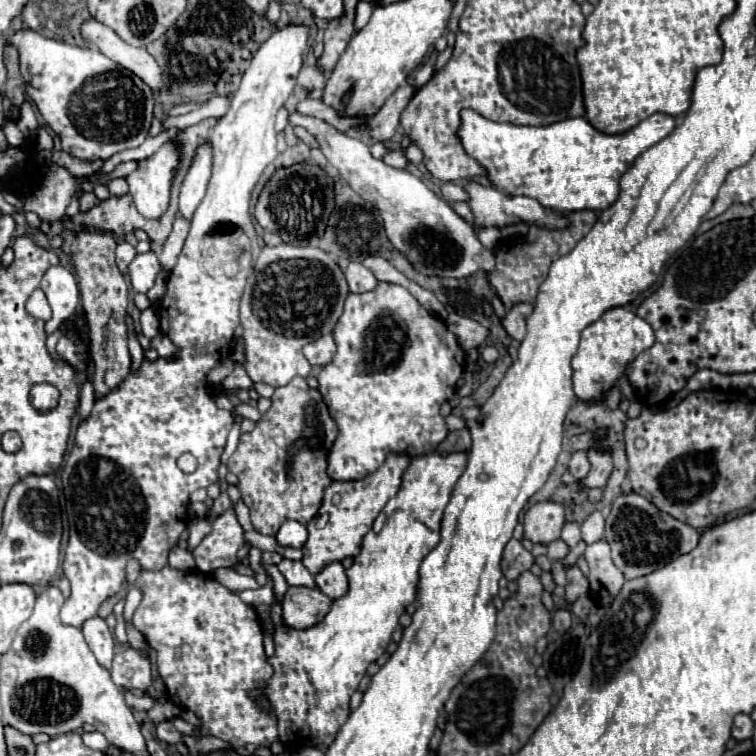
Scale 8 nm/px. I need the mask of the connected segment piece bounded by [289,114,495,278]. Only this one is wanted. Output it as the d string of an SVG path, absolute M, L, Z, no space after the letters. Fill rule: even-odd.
M289 114L289 124L303 126L317 138L325 158L329 164L333 164L339 176L347 180L347 184L359 192L359 196L377 208L379 216L383 218L387 238L419 274L439 278L467 278L479 270L491 272L495 268L495 256L483 248L475 230L441 196L427 188L421 178L405 170L395 170L383 160L375 160L367 144L345 136L323 120Z

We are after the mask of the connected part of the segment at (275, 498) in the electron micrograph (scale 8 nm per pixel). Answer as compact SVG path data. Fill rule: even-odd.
M295 376L287 386L275 388L271 408L257 422L255 430L241 434L239 446L227 466L239 478L239 492L251 510L257 532L273 536L285 520L307 524L319 510L323 490L331 484L327 476L327 452L337 438L337 426L329 416L319 390L307 386L305 378Z

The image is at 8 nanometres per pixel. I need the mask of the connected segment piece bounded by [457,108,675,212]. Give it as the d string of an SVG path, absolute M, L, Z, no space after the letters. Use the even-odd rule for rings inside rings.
M465 108L461 112L461 124L457 128L459 142L463 144L465 152L477 160L479 166L487 170L489 182L507 192L507 196L531 196L543 204L543 208L553 212L575 212L575 210L605 210L609 208L619 196L619 178L623 172L635 162L639 154L647 148L663 140L675 128L675 118L667 114L653 114L647 120L639 122L625 134L603 134L595 130L583 116L581 118L567 118L549 126L517 126L517 124L499 124L487 120L485 116L477 114L475 110Z

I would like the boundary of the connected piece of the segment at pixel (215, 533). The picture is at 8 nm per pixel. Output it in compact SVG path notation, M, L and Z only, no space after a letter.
M227 510L213 522L211 534L203 538L203 542L193 550L197 570L215 572L217 568L231 568L237 564L237 550L245 546L243 528L237 522L235 510Z

